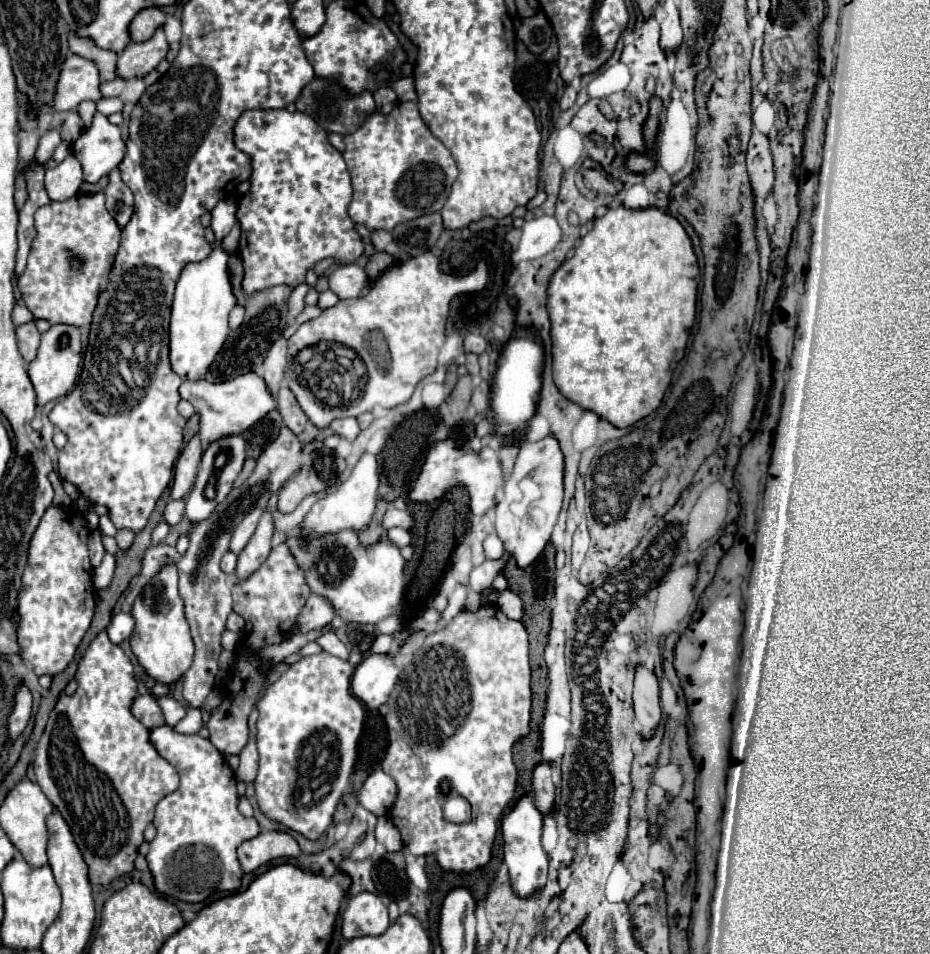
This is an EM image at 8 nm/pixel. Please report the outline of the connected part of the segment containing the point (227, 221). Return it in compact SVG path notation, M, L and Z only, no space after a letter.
M235 199L219 201L217 207L211 211L211 229L215 233L215 245L207 259L187 263L177 279L175 287L175 299L171 307L171 327L169 327L169 349L171 349L171 365L177 375L183 379L203 379L205 371L213 363L215 355L221 351L229 327L227 317L229 311L237 305L237 299L233 295L233 285L229 279L229 253L221 247L221 241L229 235L237 211Z

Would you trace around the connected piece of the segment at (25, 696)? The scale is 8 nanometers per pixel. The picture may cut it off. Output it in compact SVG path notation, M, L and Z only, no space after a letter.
M25 685L17 689L17 705L9 715L9 739L15 739L27 725L31 717L31 693Z

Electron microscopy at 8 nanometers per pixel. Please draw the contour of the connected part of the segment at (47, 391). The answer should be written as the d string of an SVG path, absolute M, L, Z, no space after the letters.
M63 323L53 325L49 331L45 331L41 335L41 345L39 345L37 357L29 363L29 369L27 369L29 379L37 393L37 405L45 405L45 403L55 401L57 397L63 397L65 393L69 393L69 389L73 389L73 385L77 383L79 369L81 369L79 329L73 325L63 325Z

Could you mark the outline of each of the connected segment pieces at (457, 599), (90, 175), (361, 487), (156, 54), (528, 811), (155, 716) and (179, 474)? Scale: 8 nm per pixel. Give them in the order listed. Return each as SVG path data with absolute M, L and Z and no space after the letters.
M457 585L451 593L449 593L449 605L447 605L447 609L441 613L441 621L437 623L437 629L441 629L441 627L445 627L457 613L461 613L463 611L463 605L465 605L465 597L467 597L467 587L463 587L463 585Z
M95 113L91 127L83 129L71 149L83 167L87 183L97 183L103 175L109 175L125 157L125 141L119 127L101 113Z
M363 453L357 465L353 467L349 479L341 483L333 493L325 495L319 499L311 511L307 513L305 521L299 525L299 531L305 539L311 537L321 537L325 533L337 533L341 529L355 529L361 531L369 525L373 513L375 513L375 503L377 503L377 487L379 487L379 477L377 477L377 459L371 453Z
M159 27L149 41L143 41L143 43L131 41L125 47L125 51L119 55L119 61L117 61L117 75L125 79L135 79L135 77L141 79L149 71L153 71L159 61L165 59L167 51L169 51L169 45L167 45L165 33L163 33L163 27Z
M533 793L525 795L515 807L513 811L503 819L503 861L509 869L509 881L511 881L511 889L517 897L527 899L531 895L535 895L539 889L543 889L545 881L547 881L547 855L541 847L541 829L543 829L543 817L541 813L537 813L537 807L533 805Z
M149 693L137 695L137 697L133 699L131 713L133 713L147 729L155 729L155 727L165 725L165 717L163 717L157 701L155 701Z
M195 435L185 445L185 449L181 451L181 455L177 459L175 479L173 479L173 487L171 487L171 497L173 499L181 499L191 491L191 487L195 483L199 461L201 461L201 443L199 443L199 437Z

